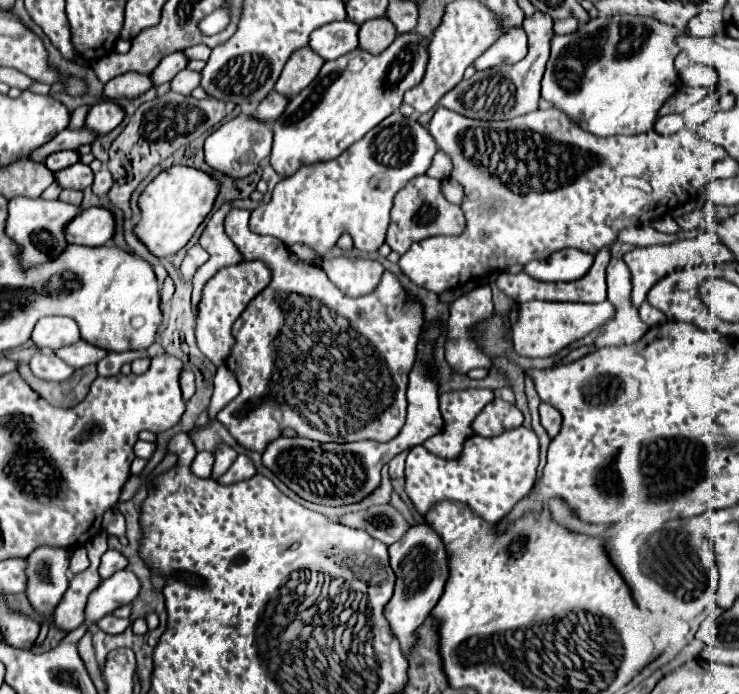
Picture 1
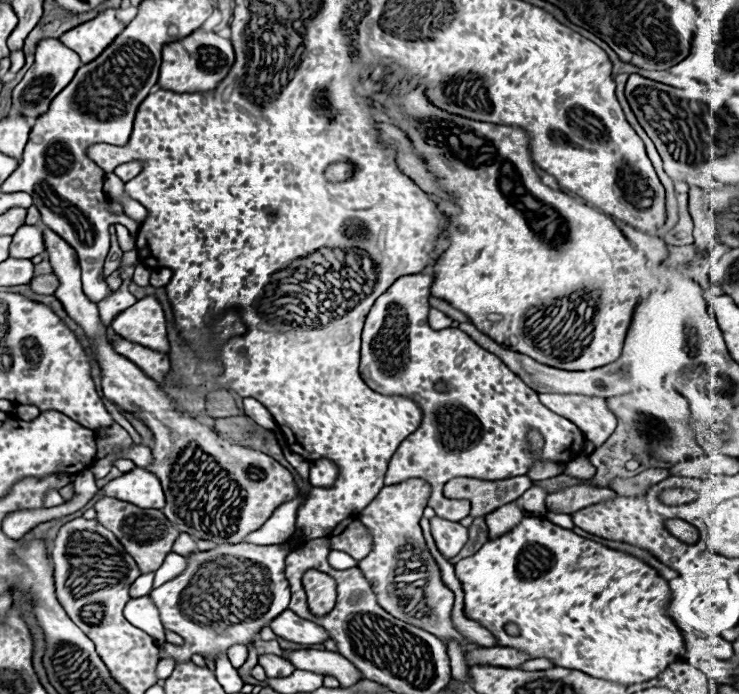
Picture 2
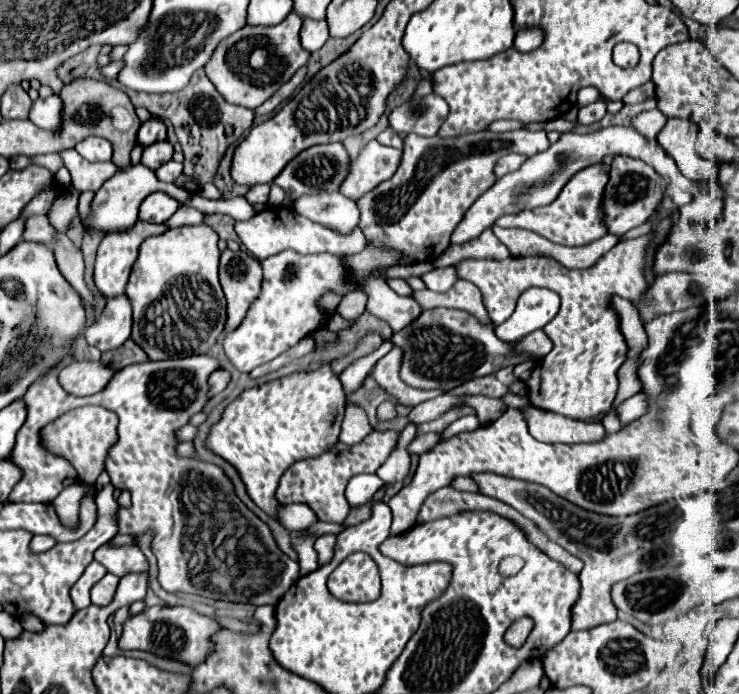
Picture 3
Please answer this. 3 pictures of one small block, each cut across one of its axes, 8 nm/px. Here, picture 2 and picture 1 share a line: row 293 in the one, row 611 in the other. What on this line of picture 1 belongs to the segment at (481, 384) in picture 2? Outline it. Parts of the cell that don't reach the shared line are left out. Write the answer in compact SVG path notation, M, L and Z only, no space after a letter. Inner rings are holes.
M428 524L410 526L402 540L394 542L390 548L390 564L398 576L394 596L390 604L386 604L386 620L392 626L392 632L398 636L404 652L410 650L414 642L414 630L428 618L440 596L444 594L444 586L450 576L448 568L448 552L438 536L438 532Z

